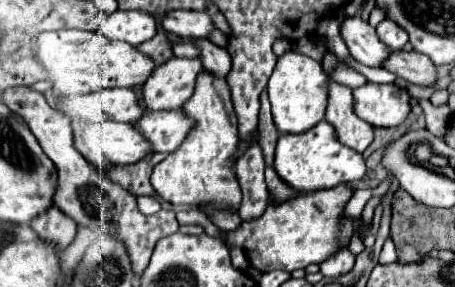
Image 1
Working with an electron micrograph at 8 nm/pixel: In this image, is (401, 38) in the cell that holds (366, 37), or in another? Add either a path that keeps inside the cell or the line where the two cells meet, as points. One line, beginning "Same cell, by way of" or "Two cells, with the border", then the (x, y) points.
Two cells, with the border (376, 28), (376, 32), (379, 36), (379, 39), (392, 52)

